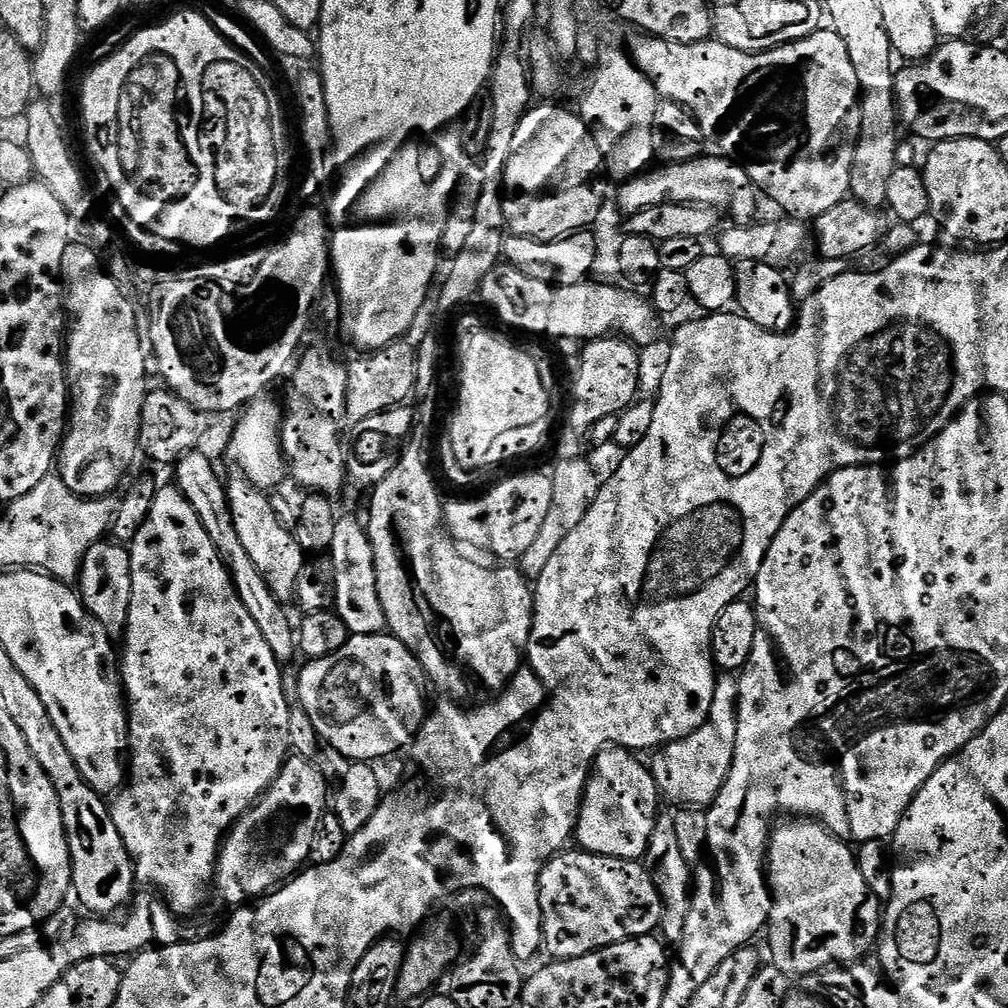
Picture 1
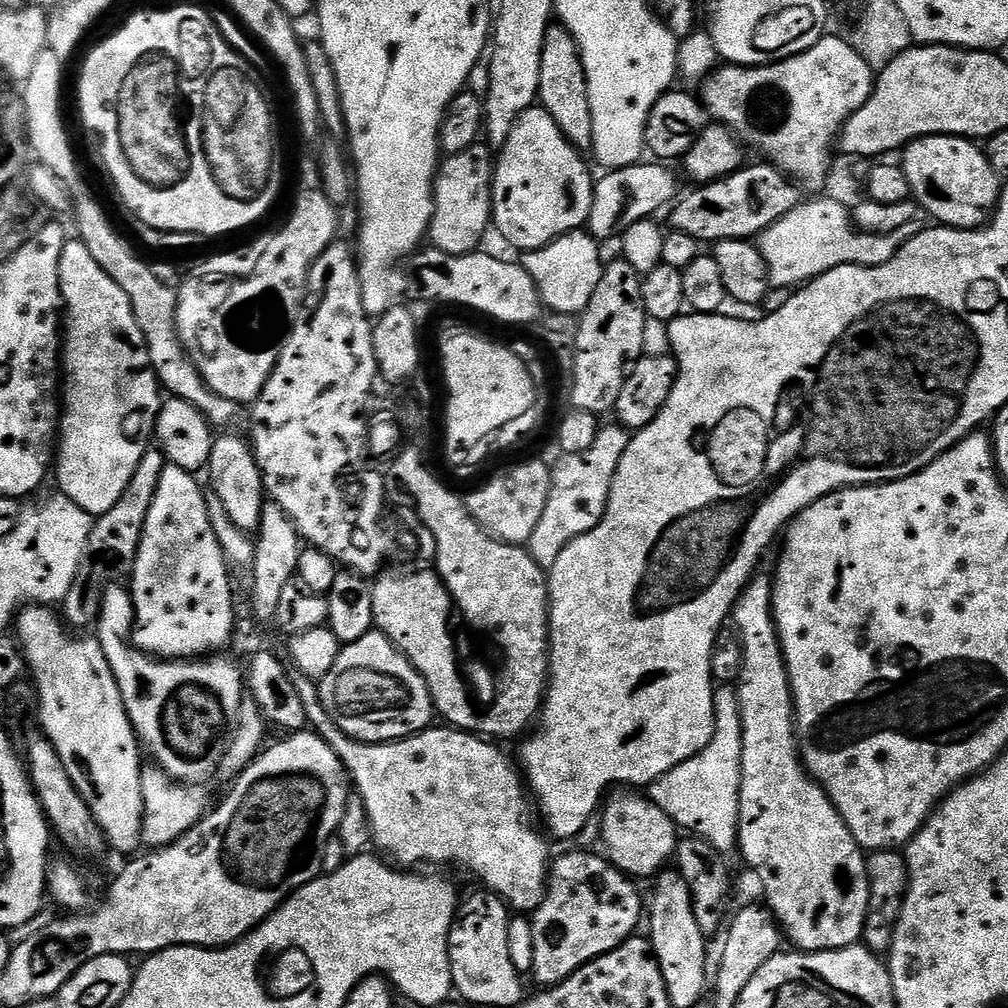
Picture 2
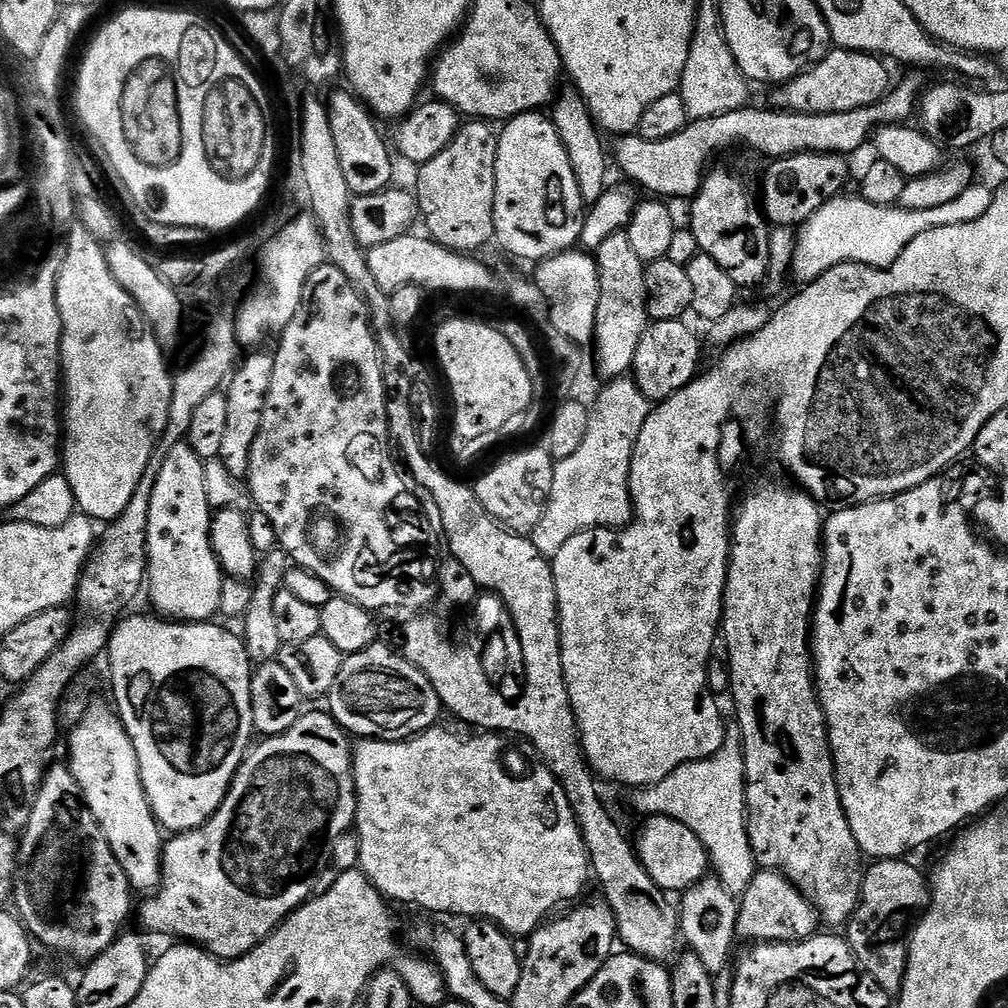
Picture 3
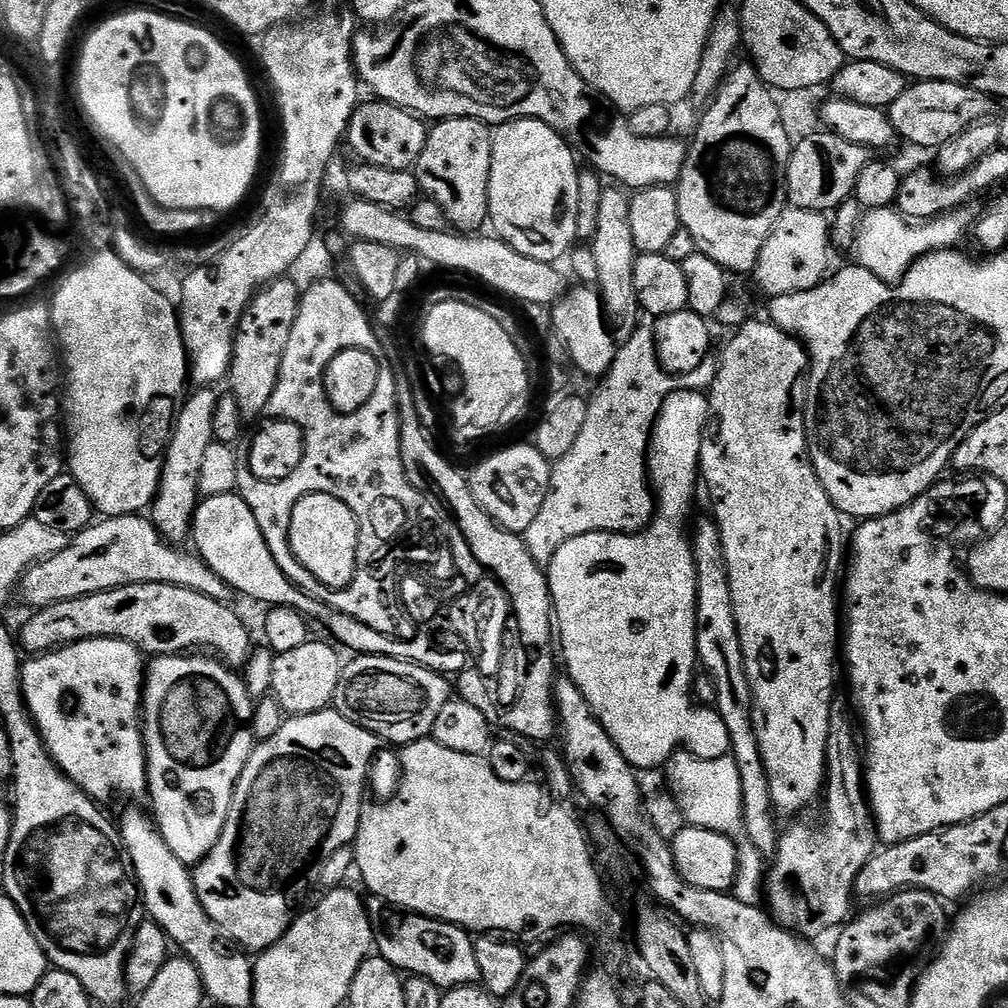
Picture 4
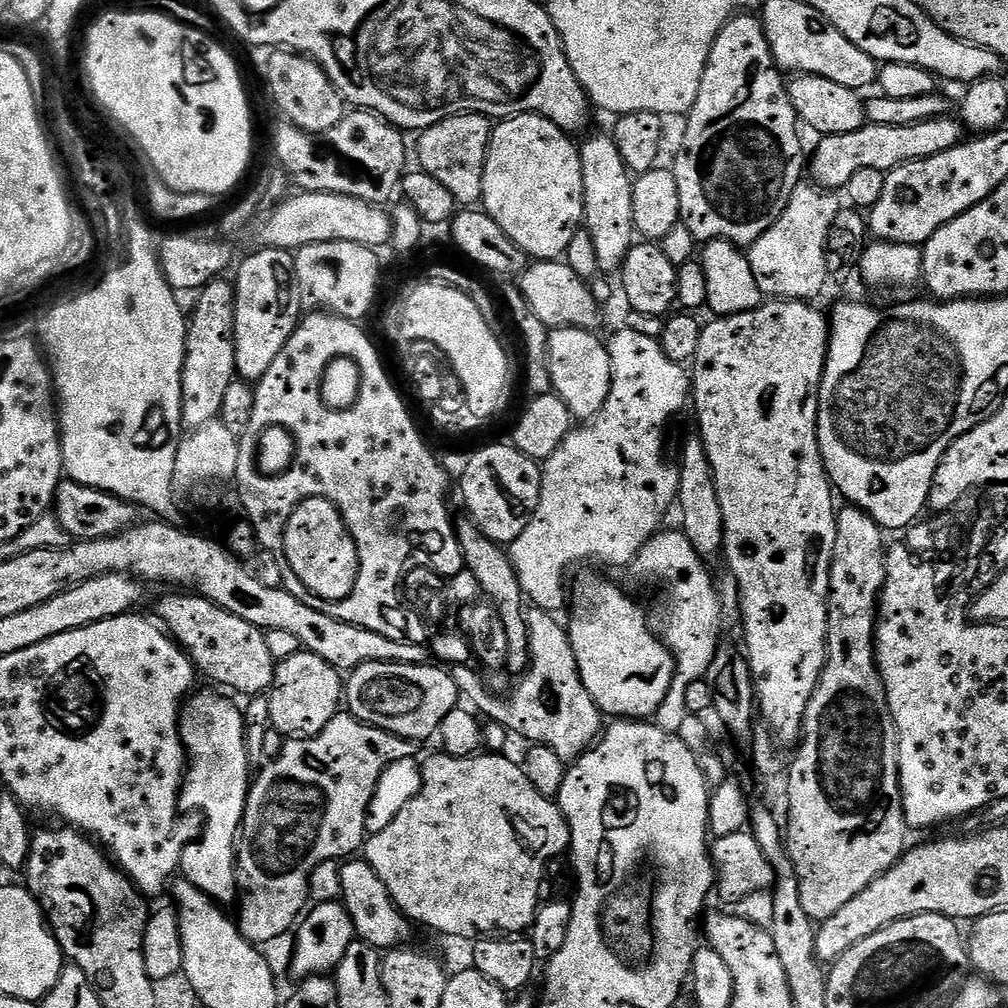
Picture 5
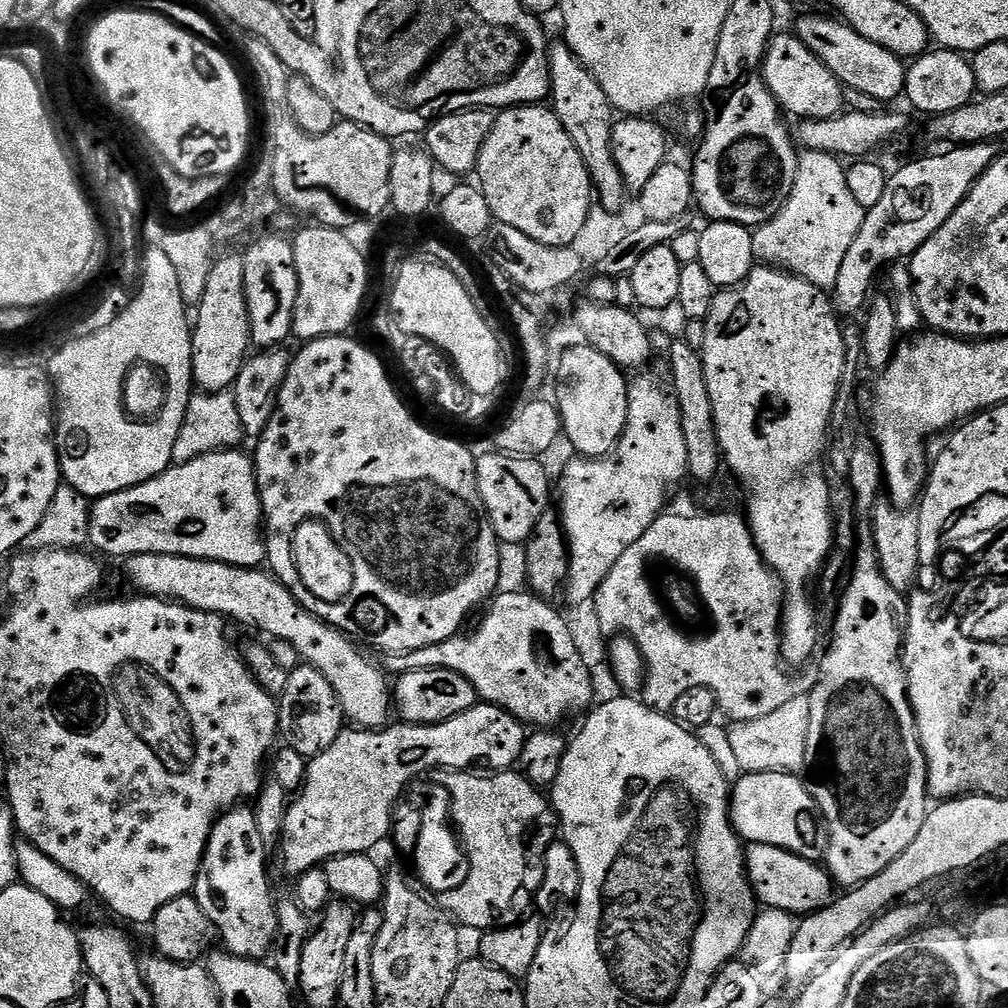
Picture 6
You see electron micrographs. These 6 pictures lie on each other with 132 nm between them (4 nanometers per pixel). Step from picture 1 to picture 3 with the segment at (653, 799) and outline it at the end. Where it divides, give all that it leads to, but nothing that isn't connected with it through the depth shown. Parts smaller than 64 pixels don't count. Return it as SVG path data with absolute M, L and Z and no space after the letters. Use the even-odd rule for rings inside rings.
M650 816L643 823L640 833L634 836L636 855L640 857L642 866L650 874L650 878L654 878L656 885L665 894L683 894L687 888L709 875L708 852L694 834L694 830L665 816Z

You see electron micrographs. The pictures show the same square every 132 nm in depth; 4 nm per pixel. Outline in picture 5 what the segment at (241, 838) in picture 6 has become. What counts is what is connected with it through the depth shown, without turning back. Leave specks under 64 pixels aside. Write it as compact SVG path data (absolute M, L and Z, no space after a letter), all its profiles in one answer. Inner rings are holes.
M219 691L198 692L187 697L178 723L186 753L182 804L185 809L200 808L204 815L204 833L197 840L190 841L184 853L179 853L178 868L183 879L189 880L212 900L228 906L238 896L236 850L250 787L248 738L244 735L244 713L241 705L235 704L235 699Z

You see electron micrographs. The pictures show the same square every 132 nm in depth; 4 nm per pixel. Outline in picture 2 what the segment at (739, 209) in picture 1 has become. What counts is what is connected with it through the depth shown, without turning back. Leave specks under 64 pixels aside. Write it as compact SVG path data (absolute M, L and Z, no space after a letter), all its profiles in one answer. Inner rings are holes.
M641 162L639 164L631 164L630 167L624 167L620 169L613 169L604 174L604 178L597 179L592 193L591 214L589 216L588 230L598 240L617 237L621 235L626 229L636 221L649 219L656 212L664 207L672 198L677 197L678 184L673 172L668 169L667 165L660 162Z

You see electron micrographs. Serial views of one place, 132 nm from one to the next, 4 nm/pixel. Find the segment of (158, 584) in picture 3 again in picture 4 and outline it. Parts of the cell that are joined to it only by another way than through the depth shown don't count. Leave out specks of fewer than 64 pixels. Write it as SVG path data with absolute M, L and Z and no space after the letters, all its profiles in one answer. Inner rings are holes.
M200 386L180 405L176 423L172 425L172 437L168 452L164 456L164 469L160 475L160 488L150 509L150 519L169 542L184 542L192 531L192 519L196 516L196 505L202 497L198 487L198 474L202 471L202 457L214 443L214 410L218 410L221 393L212 386Z

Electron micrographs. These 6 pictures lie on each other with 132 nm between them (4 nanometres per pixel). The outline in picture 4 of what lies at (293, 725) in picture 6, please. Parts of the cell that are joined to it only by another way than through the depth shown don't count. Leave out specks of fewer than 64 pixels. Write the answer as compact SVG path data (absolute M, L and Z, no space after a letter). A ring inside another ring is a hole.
M309 638L306 646L298 646L287 654L276 656L271 695L280 704L284 714L288 716L314 714L335 701L344 664L342 659L340 660L341 653L331 643L328 644L323 644L316 638Z

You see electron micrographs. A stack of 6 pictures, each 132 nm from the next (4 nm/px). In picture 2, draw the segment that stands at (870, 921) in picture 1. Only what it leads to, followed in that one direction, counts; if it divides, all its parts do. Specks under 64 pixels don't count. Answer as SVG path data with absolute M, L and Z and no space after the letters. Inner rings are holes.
M763 574L753 576L751 582L744 587L744 592L736 600L730 617L735 631L740 637L740 645L744 647L744 661L738 681L740 697L740 717L742 718L742 782L740 783L740 830L738 833L738 852L744 855L744 860L750 867L756 868L756 876L764 887L766 907L776 918L781 933L786 937L793 949L801 952L825 952L835 948L849 948L852 944L860 944L864 935L866 910L868 909L868 866L865 849L861 848L850 834L846 822L833 806L832 799L824 792L824 787L817 784L804 766L800 758L800 742L796 726L796 708L792 704L792 687L788 677L788 668L784 665L784 655L780 649L780 639L776 633L776 619L772 617L772 580Z

